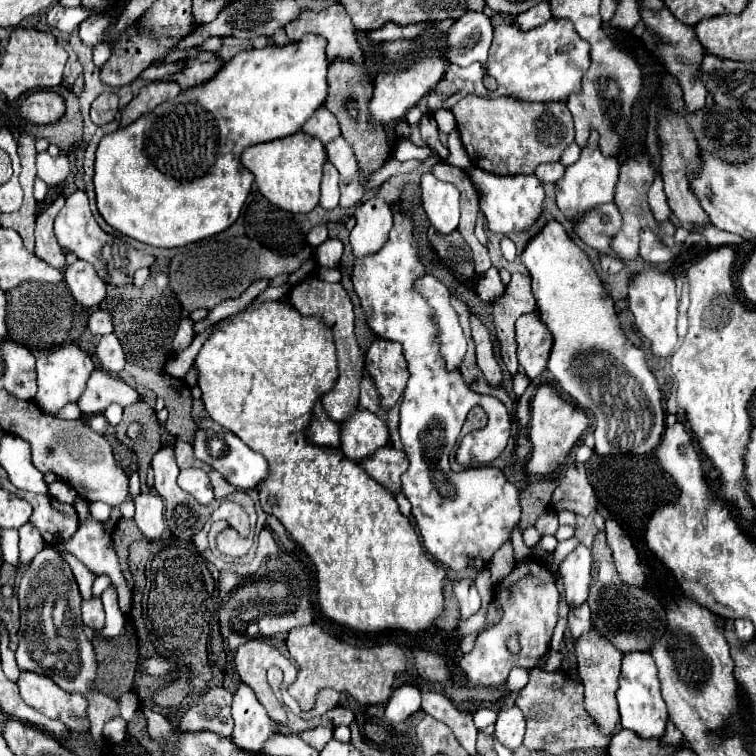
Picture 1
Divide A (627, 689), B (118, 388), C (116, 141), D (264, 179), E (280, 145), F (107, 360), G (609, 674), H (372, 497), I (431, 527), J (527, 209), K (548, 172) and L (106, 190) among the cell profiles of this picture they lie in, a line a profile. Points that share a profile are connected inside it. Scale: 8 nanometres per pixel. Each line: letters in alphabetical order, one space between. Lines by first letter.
A
B
C L
D E
F
G
H
I
J
K

